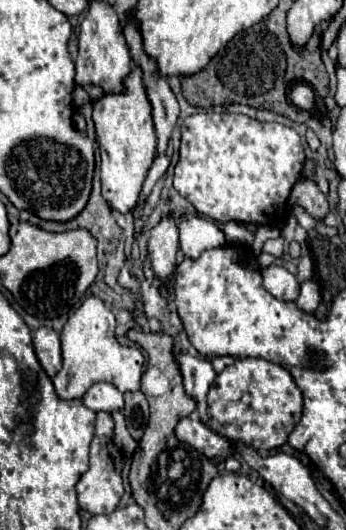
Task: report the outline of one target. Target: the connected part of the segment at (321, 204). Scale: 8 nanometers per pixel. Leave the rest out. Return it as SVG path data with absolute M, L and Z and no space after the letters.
M299 180L291 190L289 202L303 206L315 220L323 220L329 212L327 198L323 196L323 192L317 188L313 180Z

